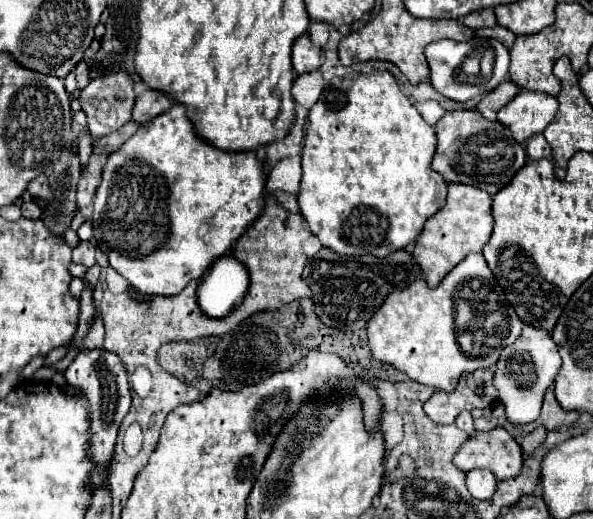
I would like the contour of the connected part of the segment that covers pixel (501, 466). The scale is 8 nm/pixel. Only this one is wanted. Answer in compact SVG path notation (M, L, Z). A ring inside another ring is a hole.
M504 428L472 436L454 456L454 464L462 472L486 468L498 480L518 476L522 472L522 462L520 444Z

